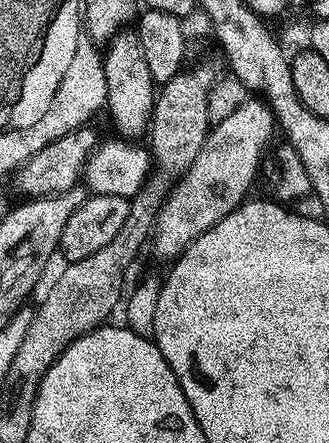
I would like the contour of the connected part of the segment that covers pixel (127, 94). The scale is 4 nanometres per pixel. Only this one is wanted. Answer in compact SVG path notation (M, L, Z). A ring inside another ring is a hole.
M125 26L107 41L105 61L100 61L103 70L103 82L107 86L105 103L107 113L113 119L120 135L125 138L141 138L146 135L149 120L153 117L155 85L151 78L151 69L147 67L147 58L143 54L143 42L139 42L136 27Z

